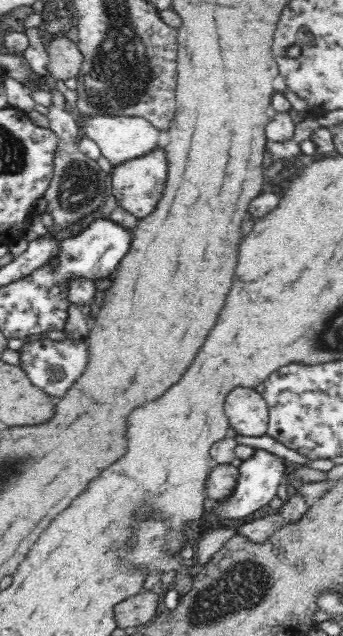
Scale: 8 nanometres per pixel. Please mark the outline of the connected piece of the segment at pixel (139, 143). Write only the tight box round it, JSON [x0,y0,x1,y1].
[78,115,160,166]

